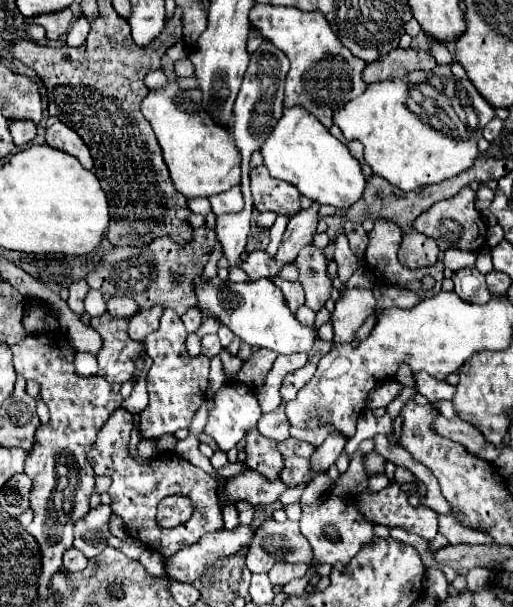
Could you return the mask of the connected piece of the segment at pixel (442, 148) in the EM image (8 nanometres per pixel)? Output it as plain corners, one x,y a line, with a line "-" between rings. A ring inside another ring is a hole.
380,81
380,83
372,83
368,85
368,89
348,101
344,105
344,109
340,109
338,113
334,113
334,125
338,125
344,133
346,139
360,139
364,143
364,159
366,163
372,167
372,171
384,179
388,179
392,185
400,187
402,191
414,191
418,187
430,185
430,183
440,183
448,177
454,177
466,169
470,169
474,165
474,159
478,155
478,141
474,139
452,139
448,135
444,135
442,131
434,129
430,123
422,123
418,115
414,115
408,107
406,101
410,97
410,81

